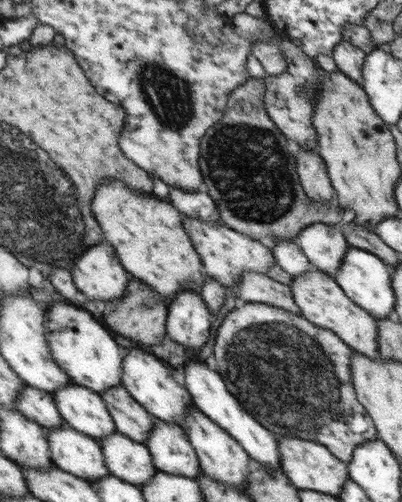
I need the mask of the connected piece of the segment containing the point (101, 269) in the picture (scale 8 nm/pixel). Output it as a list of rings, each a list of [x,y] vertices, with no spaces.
[[[89,245],[74,261],[72,280],[75,287],[92,301],[105,303],[125,297],[131,273],[122,266],[112,245]]]

